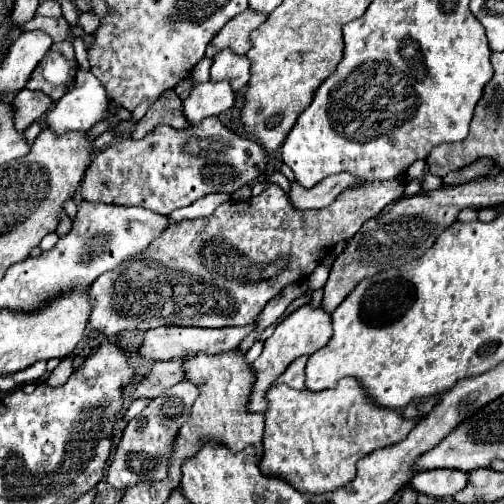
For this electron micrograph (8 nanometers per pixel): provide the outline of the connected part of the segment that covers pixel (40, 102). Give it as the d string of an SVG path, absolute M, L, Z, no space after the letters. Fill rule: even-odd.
M21 90L15 98L13 104L17 106L17 116L15 116L15 128L25 130L29 124L41 120L41 116L51 108L51 98L43 92L31 92L31 90Z

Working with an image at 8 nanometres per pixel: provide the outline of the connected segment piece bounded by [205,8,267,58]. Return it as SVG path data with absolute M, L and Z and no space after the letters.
M245 10L237 18L233 18L229 24L221 28L221 32L209 42L205 56L213 58L219 50L231 48L237 54L247 54L251 48L251 32L265 22L265 14L259 14L255 10Z

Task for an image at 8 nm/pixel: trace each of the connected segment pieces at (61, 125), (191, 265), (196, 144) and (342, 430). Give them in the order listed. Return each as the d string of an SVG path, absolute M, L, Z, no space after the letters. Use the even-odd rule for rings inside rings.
M79 70L75 88L45 114L45 126L57 134L69 130L87 132L111 114L111 100L105 94L103 84L91 74L91 70Z
M403 180L373 182L361 186L359 190L347 190L327 208L297 210L291 206L285 192L273 184L259 196L253 196L253 202L227 202L207 218L175 222L159 238L155 238L147 250L127 258L121 266L117 266L117 270L109 270L93 282L93 312L89 324L107 338L115 338L123 330L149 330L157 326L223 328L251 324L257 320L265 304L287 284L305 280L337 242L353 238L363 222L377 216L383 206L397 200L403 186Z
M209 116L185 130L163 124L143 140L125 138L111 144L93 158L81 182L81 196L87 202L143 206L159 214L171 214L211 192L233 194L253 184L263 176L265 166L267 152L257 140L237 136L217 116Z
M341 378L335 388L309 392L309 390L293 390L285 384L271 386L267 390L267 408L265 408L265 438L263 438L263 458L261 472L269 476L281 476L285 482L295 486L297 490L311 494L333 492L355 478L357 462L371 454L377 448L391 446L407 438L407 434L415 428L417 420L405 420L399 412L379 408L365 398L365 390L353 378Z

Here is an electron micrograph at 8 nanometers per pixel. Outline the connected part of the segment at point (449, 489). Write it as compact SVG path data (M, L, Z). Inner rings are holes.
M423 470L417 472L411 480L411 486L417 492L437 498L451 498L467 486L467 474L461 470Z

